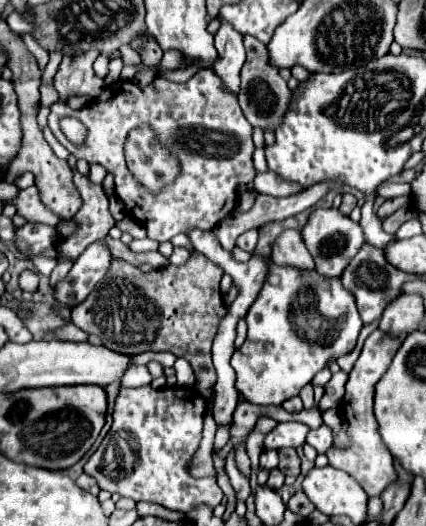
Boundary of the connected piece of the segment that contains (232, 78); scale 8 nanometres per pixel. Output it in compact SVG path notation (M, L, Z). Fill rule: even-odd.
M217 16L221 22L219 30L214 35L214 45L219 52L219 58L215 62L215 72L221 76L225 86L237 94L239 88L239 70L245 62L245 48L243 48L243 36L221 16Z

